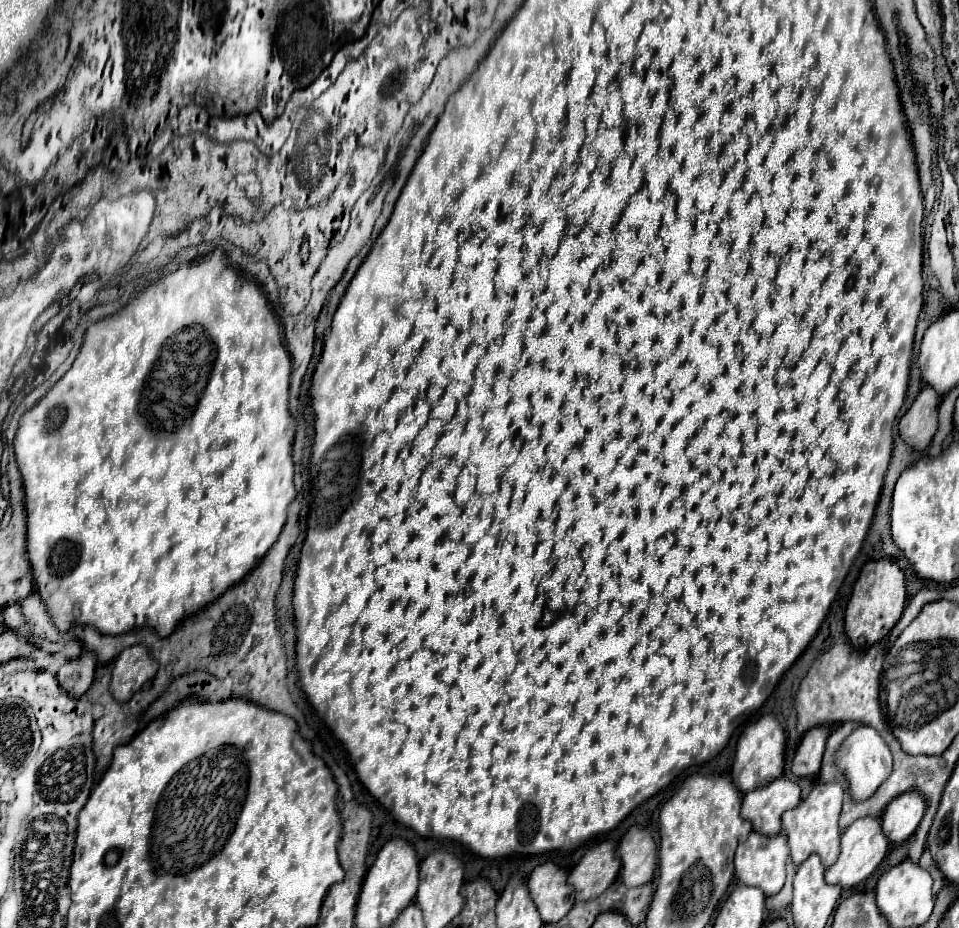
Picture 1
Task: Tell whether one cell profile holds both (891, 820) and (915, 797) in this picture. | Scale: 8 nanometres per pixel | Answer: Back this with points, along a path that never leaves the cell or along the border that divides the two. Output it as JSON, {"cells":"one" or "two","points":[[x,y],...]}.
{"cells":"one","points":[[904,814]]}

